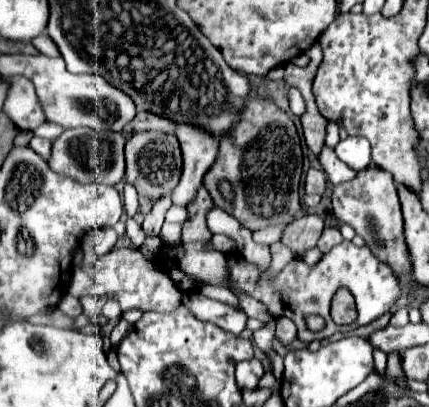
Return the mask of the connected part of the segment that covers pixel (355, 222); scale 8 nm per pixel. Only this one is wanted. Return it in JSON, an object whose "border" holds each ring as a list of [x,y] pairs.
{"border":[[[374,162],[370,168],[364,168],[354,176],[354,180],[348,180],[346,184],[336,184],[332,192],[332,206],[334,216],[350,224],[358,236],[366,240],[366,246],[380,258],[386,260],[398,276],[410,274],[410,258],[406,254],[406,242],[404,242],[404,222],[400,212],[400,200],[394,180],[390,178],[390,172],[378,168]]]}

